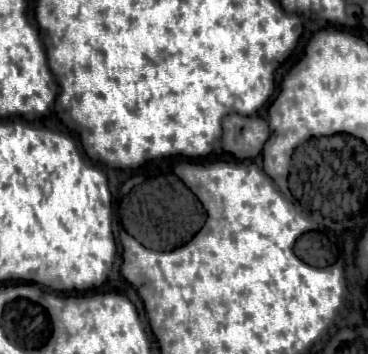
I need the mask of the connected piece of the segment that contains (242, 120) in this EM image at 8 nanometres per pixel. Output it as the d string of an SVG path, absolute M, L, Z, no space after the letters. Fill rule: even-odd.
M228 114L222 122L222 148L236 156L238 160L254 158L262 152L264 142L270 138L268 122L256 114L242 116L242 114Z

